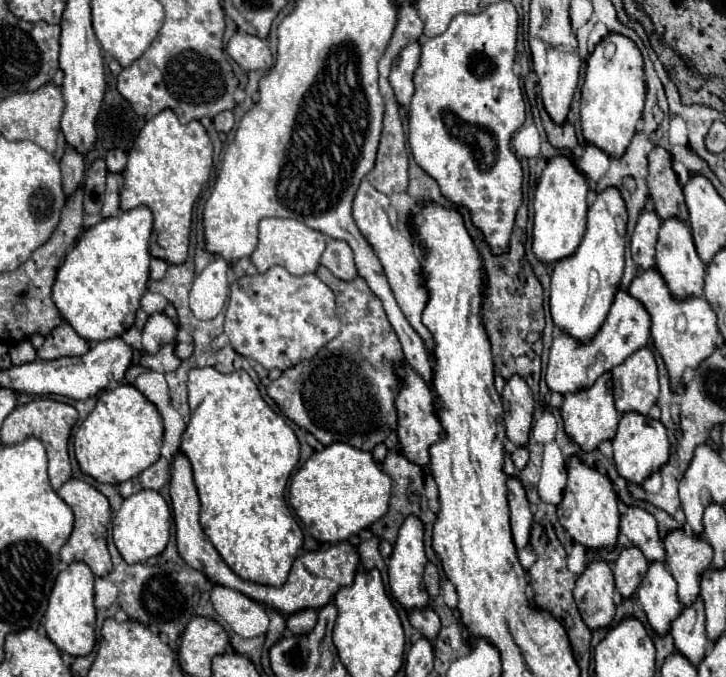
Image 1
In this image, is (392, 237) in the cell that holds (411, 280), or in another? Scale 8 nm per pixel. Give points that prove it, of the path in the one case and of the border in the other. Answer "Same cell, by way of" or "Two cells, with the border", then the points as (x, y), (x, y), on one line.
Same cell, by way of (404, 256)

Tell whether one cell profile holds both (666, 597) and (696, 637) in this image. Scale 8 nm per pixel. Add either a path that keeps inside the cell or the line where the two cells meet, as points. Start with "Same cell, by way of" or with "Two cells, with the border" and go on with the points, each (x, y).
Two cells, with the border (669, 632), (671, 621), (673, 621), (673, 619), (676, 619), (681, 614), (681, 611), (683, 610), (684, 606)

